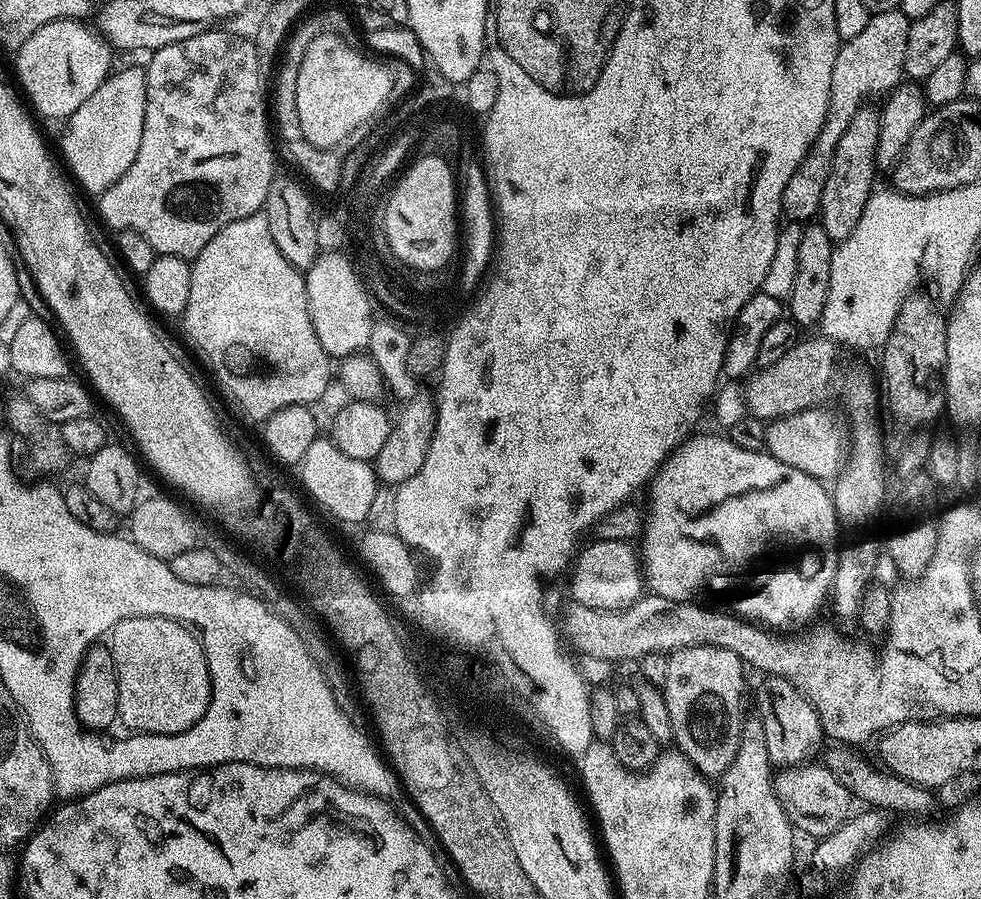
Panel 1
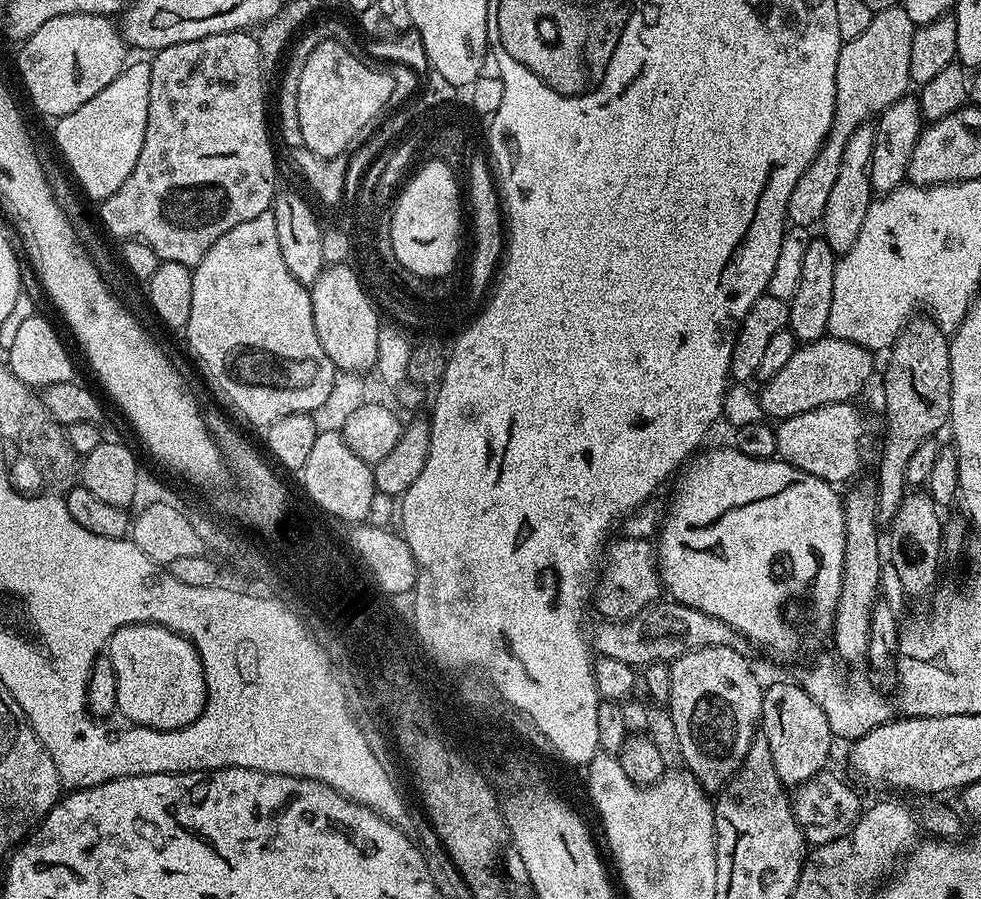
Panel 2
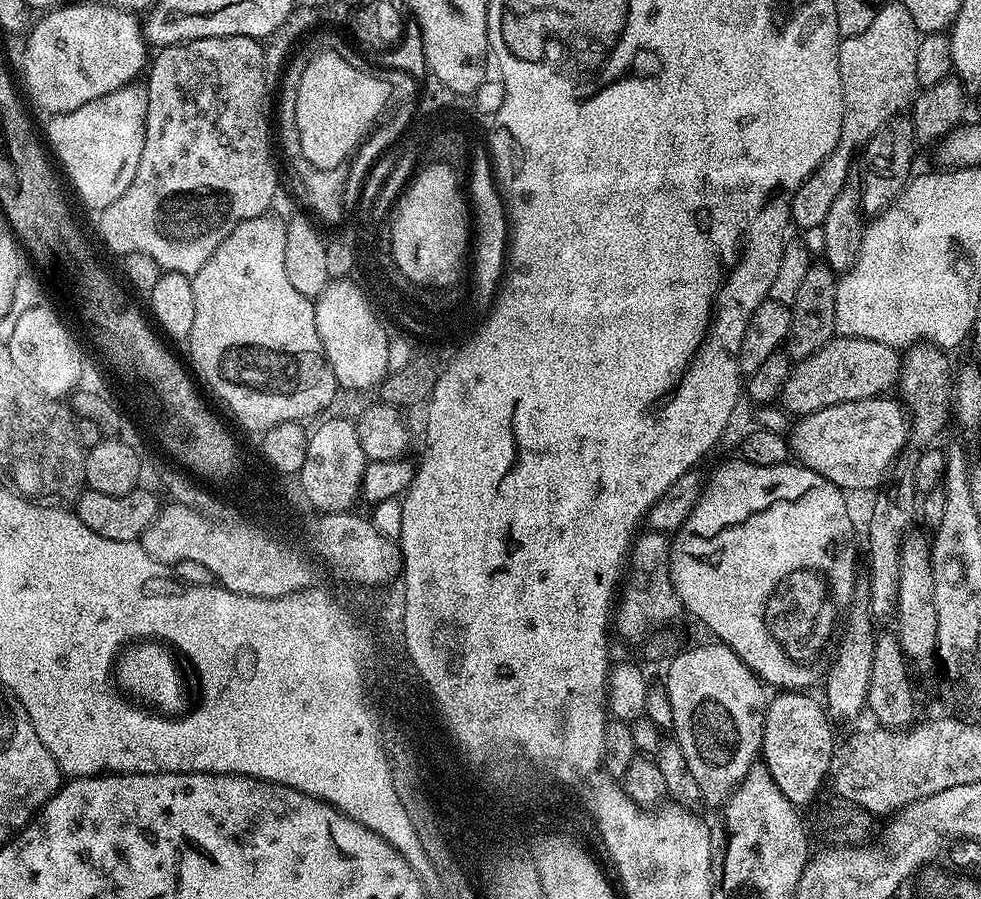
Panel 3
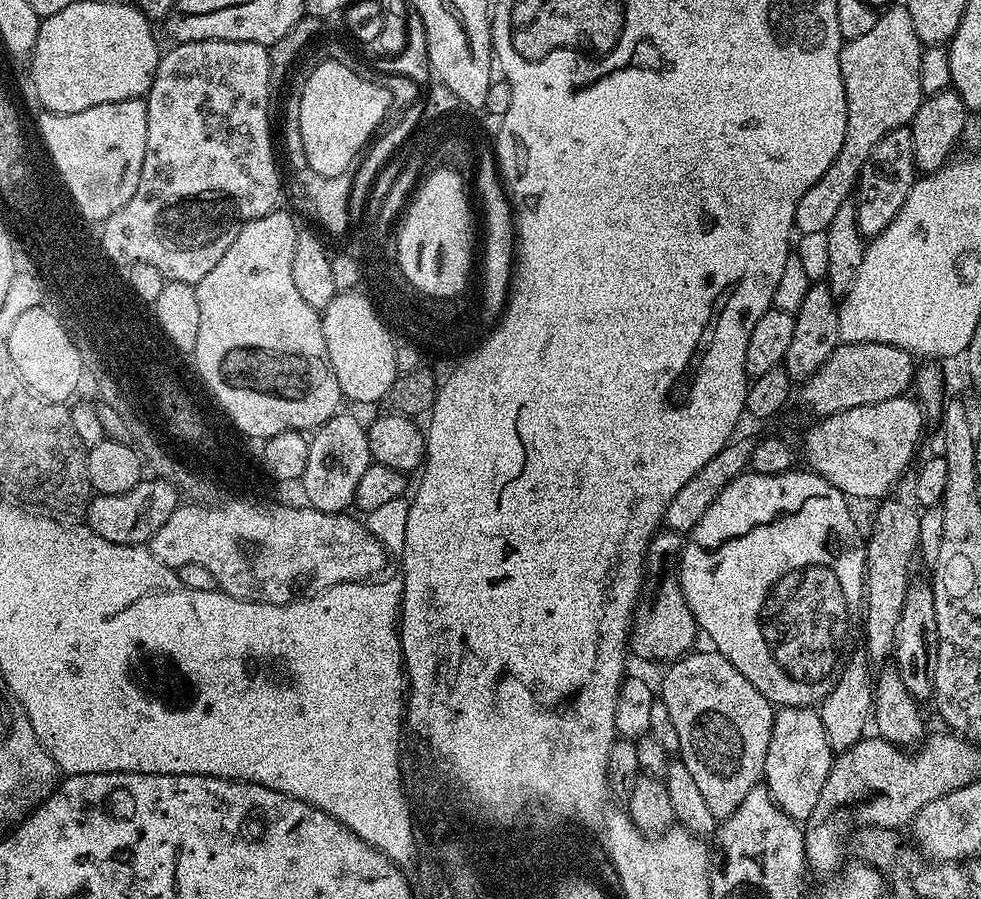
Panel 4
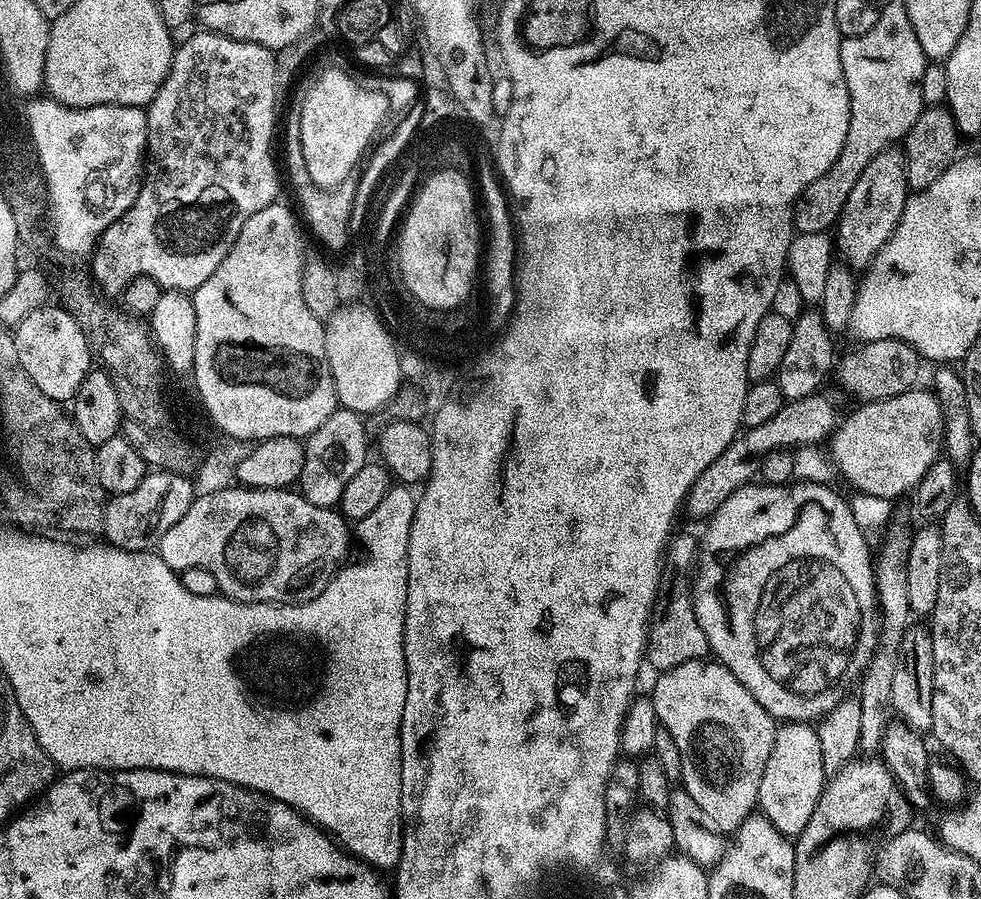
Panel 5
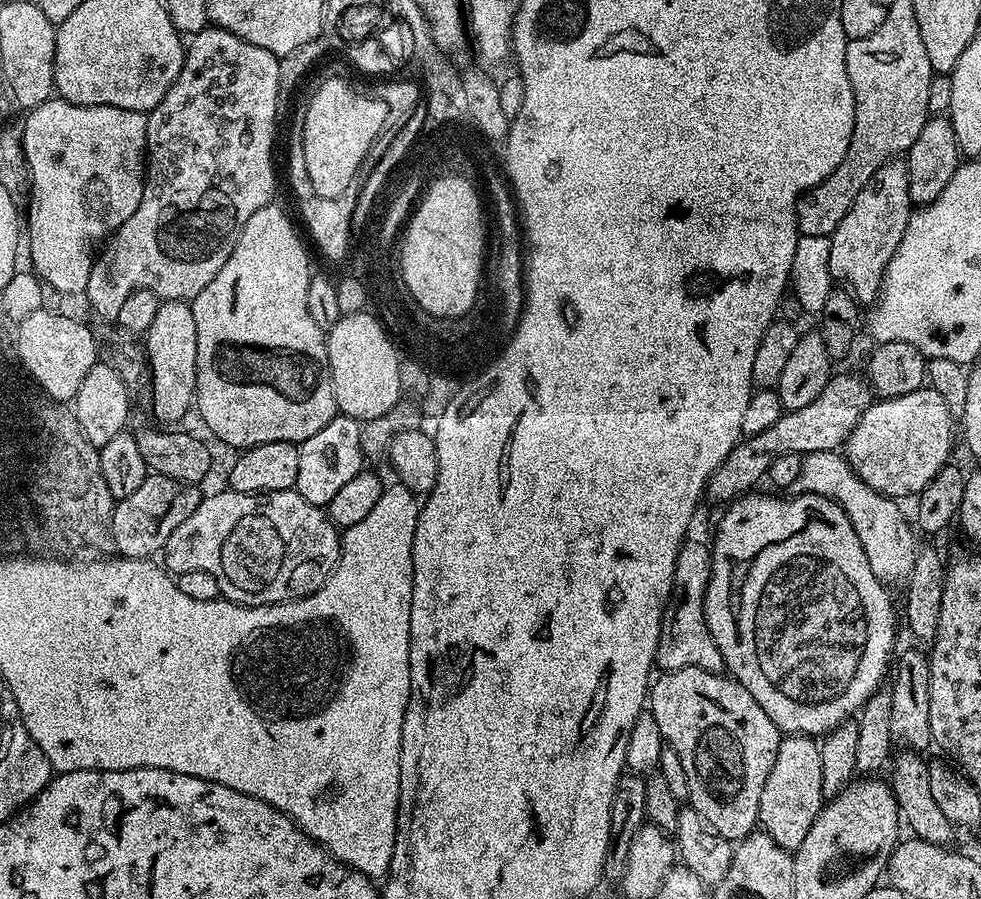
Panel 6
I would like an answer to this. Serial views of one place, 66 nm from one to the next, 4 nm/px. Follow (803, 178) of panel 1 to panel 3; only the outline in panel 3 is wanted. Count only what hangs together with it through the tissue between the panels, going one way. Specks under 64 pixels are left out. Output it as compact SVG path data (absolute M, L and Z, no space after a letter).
M902 2L876 8L874 23L862 34L840 41L838 66L842 84L842 134L838 134L838 146L813 172L804 179L802 186L792 199L791 223L800 230L818 227L826 222L834 198L850 182L848 171L852 168L852 159L857 159L864 145L886 126L886 122L899 117L900 112L911 105L917 91L916 67L918 66L918 46L922 33L914 26L910 10Z

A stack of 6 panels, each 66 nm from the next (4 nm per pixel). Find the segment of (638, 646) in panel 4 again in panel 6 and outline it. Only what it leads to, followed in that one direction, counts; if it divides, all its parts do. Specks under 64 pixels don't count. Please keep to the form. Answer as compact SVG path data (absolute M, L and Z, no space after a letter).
M685 539L676 563L675 587L678 589L678 599L667 609L664 619L660 621L655 667L661 673L683 668L701 668L707 672L718 673L725 671L724 659L706 626L704 617L704 595L706 586L710 582L712 549L705 541L703 544L700 540L692 539Z

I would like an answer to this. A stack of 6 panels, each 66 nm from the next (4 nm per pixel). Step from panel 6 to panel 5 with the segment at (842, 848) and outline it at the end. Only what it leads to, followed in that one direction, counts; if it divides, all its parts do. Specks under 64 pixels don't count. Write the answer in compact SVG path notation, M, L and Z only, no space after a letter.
M882 759L851 760L849 764L842 766L842 770L831 773L830 779L825 783L824 793L818 798L818 806L814 806L814 814L810 814L810 822L806 822L806 830L802 830L802 834L795 837L796 855L814 854L837 834L863 833L865 830L872 830L868 828L882 823L883 820L892 820L899 812L909 808L910 804L905 799L900 785Z

